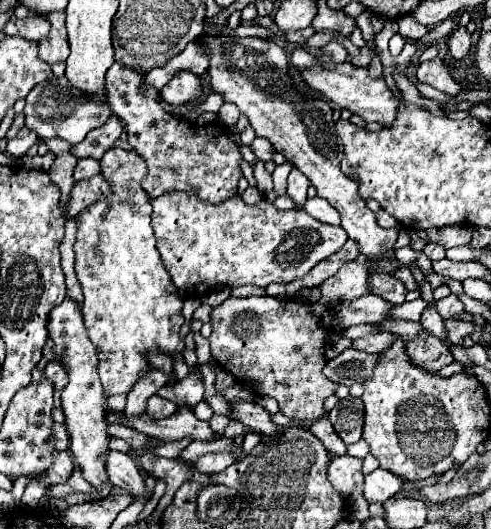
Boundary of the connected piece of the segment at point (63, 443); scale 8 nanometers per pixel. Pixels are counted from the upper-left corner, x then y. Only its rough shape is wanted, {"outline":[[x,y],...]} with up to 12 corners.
{"outline":[[63,423],[53,425],[57,449],[69,449]]}

